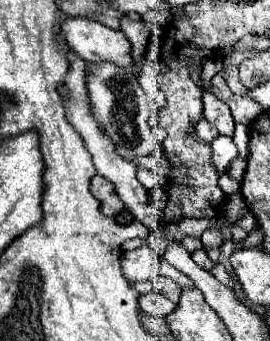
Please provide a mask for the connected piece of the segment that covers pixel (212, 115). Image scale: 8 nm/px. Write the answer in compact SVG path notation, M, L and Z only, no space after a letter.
M204 93L204 119L208 119L222 135L234 133L234 117L230 113L230 107L216 99L212 93Z

